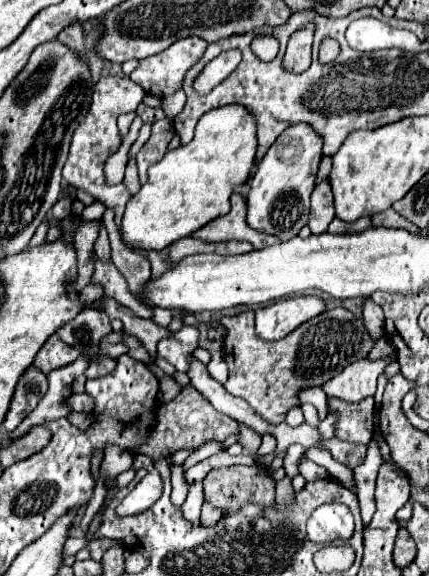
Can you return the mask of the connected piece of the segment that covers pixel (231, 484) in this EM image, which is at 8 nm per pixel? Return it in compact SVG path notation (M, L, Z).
M229 466L211 470L203 480L203 492L205 502L221 510L223 516L237 512L243 504L259 504L263 508L271 508L275 504L275 482L265 472L249 466Z

